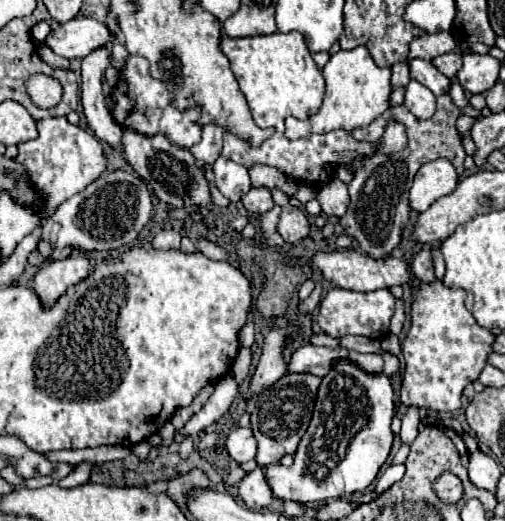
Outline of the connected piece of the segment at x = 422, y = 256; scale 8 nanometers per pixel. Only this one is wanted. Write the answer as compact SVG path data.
M420 250L414 260L412 260L412 272L414 272L414 278L420 280L420 282L434 282L436 276L434 276L434 266L432 266L432 254L430 250Z

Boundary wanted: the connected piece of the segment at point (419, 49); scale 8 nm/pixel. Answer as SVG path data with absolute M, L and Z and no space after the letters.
M436 32L430 36L422 36L416 42L412 42L410 56L432 60L444 52L454 52L458 48L458 40L450 32Z

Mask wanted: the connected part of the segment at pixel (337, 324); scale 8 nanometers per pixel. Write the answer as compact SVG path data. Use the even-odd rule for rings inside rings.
M330 288L318 306L316 322L328 336L334 336L334 338L346 336L346 334L382 338L384 334L388 334L390 318L394 314L394 302L396 298L386 288L374 290L374 292L352 292L344 288Z

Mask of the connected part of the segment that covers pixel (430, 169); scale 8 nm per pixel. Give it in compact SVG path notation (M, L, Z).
M438 158L438 160L426 162L414 176L414 184L408 196L410 208L414 212L424 212L438 198L452 194L456 184L458 184L458 176L454 166L448 160Z

